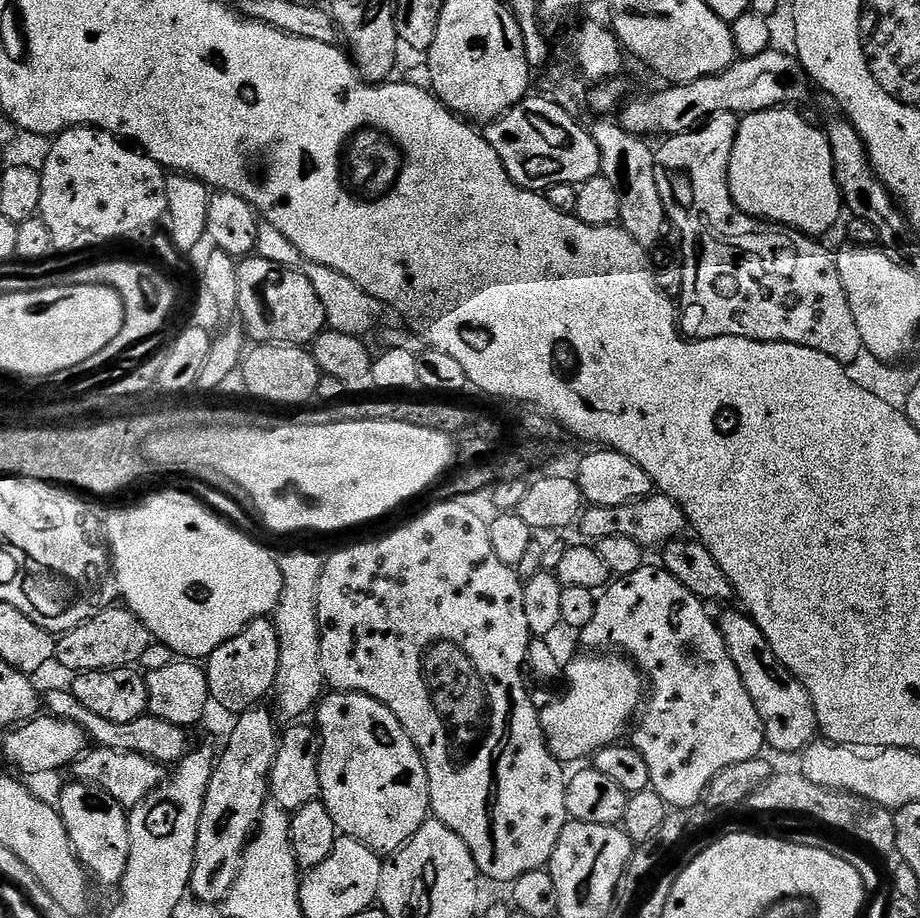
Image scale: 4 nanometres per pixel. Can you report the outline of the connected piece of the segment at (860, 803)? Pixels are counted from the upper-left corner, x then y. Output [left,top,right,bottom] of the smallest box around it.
[746,774,901,865]

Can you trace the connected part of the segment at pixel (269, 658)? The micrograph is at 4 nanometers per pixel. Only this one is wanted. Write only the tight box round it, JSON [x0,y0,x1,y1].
[206,619,280,714]

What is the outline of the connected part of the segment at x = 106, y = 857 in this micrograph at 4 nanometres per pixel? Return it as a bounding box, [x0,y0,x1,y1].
[58,783,130,889]

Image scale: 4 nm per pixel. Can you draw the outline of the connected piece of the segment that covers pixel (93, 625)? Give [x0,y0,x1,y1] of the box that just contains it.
[55,606,154,674]

